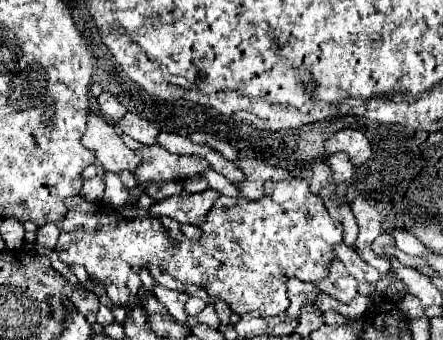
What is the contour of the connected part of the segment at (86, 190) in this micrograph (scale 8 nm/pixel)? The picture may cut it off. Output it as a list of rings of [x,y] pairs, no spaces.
[[[94,176],[92,180],[84,182],[84,186],[82,186],[82,196],[84,196],[86,200],[92,200],[92,202],[102,200],[102,196],[104,196],[104,180],[102,180],[100,176]]]

